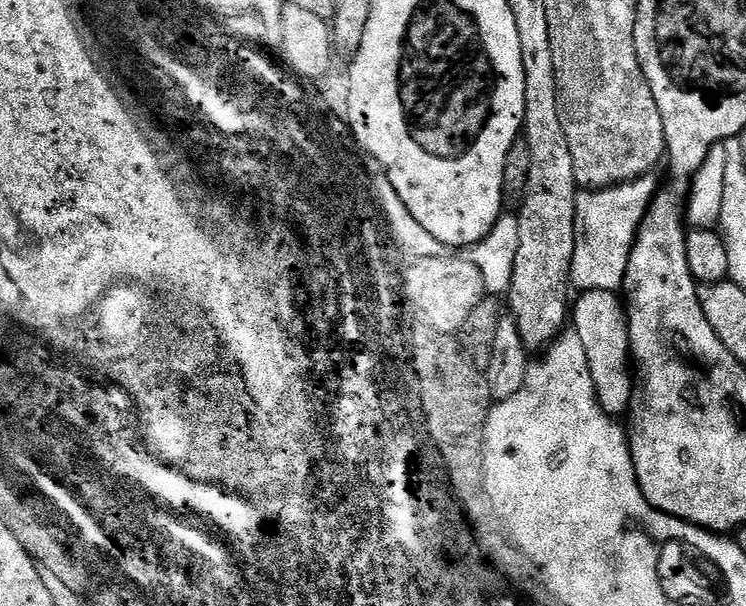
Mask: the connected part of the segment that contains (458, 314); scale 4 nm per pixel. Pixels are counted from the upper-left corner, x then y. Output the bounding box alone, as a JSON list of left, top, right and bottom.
[408,254,486,329]

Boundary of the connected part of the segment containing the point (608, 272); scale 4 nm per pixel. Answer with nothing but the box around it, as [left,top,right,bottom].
[570,179,654,293]

